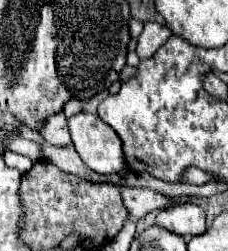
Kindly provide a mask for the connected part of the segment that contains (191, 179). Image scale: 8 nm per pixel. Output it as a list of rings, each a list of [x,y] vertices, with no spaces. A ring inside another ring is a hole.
[[[188,167],[188,171],[184,171],[182,175],[182,183],[190,183],[190,185],[204,185],[208,181],[212,181],[212,177],[196,167]]]

